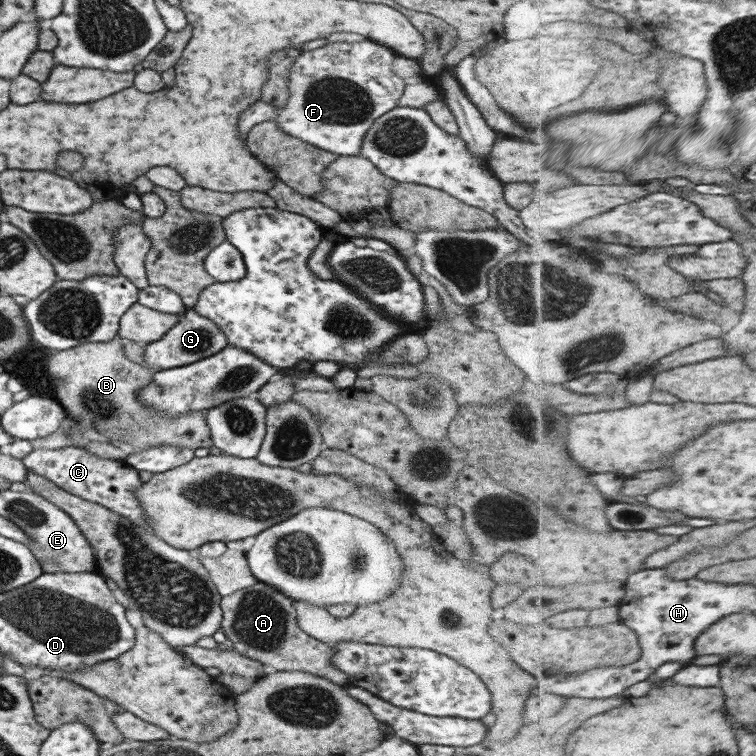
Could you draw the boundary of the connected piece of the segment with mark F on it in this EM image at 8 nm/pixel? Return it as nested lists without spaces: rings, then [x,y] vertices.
[[[363,40],[363,42],[331,42],[324,46],[304,51],[289,63],[287,67],[287,101],[277,107],[277,115],[272,121],[277,128],[293,138],[307,142],[321,150],[334,155],[357,155],[361,139],[370,128],[371,123],[389,110],[397,107],[405,83],[403,78],[391,72],[391,65],[397,55],[380,44]]]

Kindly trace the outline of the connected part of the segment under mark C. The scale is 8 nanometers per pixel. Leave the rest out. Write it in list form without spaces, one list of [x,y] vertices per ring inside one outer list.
[[[71,445],[60,449],[31,449],[31,452],[23,455],[20,461],[29,473],[47,478],[61,490],[66,490],[69,494],[83,498],[83,500],[101,504],[111,513],[131,522],[131,525],[150,528],[147,525],[149,521],[134,492],[135,488],[141,486],[141,480],[137,476],[137,471],[129,465],[123,465],[113,459],[95,457],[85,449]]]

